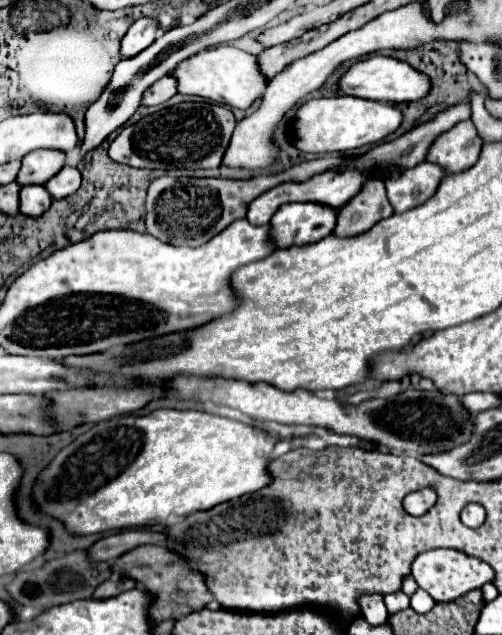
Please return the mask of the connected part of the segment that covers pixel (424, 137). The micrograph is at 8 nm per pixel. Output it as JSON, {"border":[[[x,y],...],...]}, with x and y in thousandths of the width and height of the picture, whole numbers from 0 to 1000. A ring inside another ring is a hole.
{"border":[[[912,162],[912,165],[896,165],[896,169],[888,169],[884,175],[876,175],[876,178],[869,178],[857,191],[849,191],[849,194],[841,194],[841,197],[833,197],[833,200],[825,200],[821,206],[813,206],[813,209],[805,209],[801,216],[793,216],[789,222],[781,222],[781,225],[761,225],[761,228],[753,228],[753,231],[745,231],[745,235],[737,235],[729,244],[721,244],[717,250],[713,250],[713,263],[717,266],[737,266],[741,272],[749,272],[749,276],[761,276],[765,272],[765,266],[769,266],[769,260],[797,260],[797,263],[825,263],[829,257],[841,257],[845,250],[849,250],[849,241],[853,241],[853,235],[861,231],[861,225],[869,222],[869,216],[876,213],[876,209],[884,209],[884,206],[892,206],[892,203],[900,203],[908,194],[916,194],[916,191],[928,191],[928,187],[936,187],[940,184],[940,175],[936,175],[936,169],[932,169],[932,162]]]}

